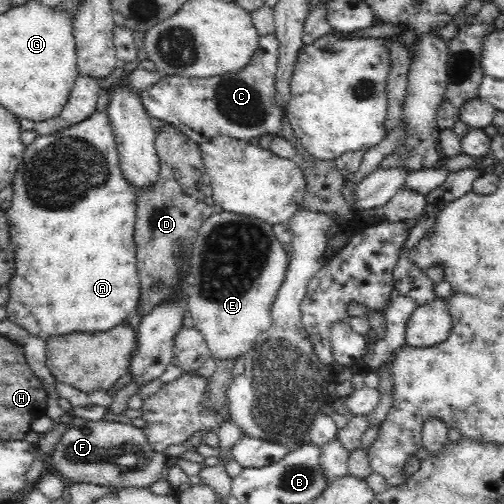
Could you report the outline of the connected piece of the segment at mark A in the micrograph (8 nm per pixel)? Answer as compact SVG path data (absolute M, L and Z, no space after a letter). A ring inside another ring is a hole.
M96 111L86 120L55 134L38 135L36 140L25 148L23 160L17 168L11 188L13 189L13 198L6 213L10 227L10 247L15 252L16 273L14 273L14 278L9 286L10 300L5 307L7 319L21 326L33 336L41 337L46 342L52 336L63 336L70 332L107 332L120 323L126 323L126 319L135 312L141 296L141 283L137 276L137 244L134 238L138 190L124 178L120 168L117 141L106 111Z

